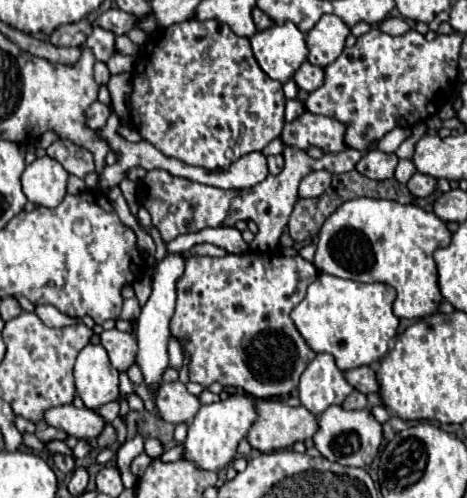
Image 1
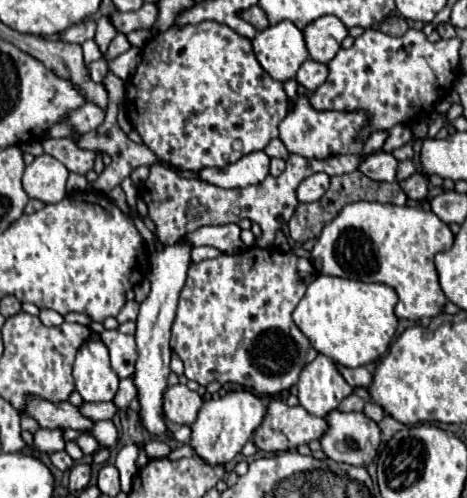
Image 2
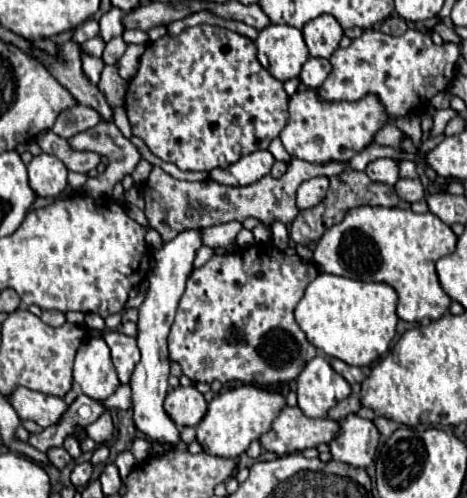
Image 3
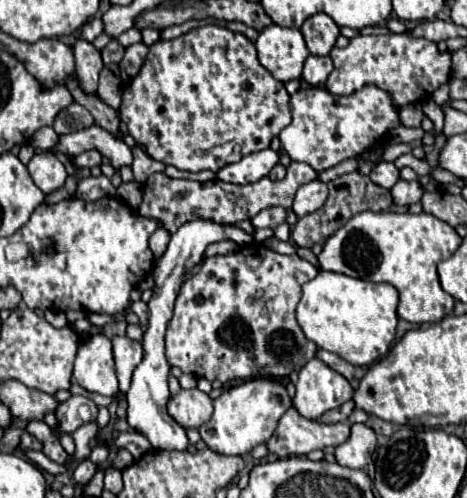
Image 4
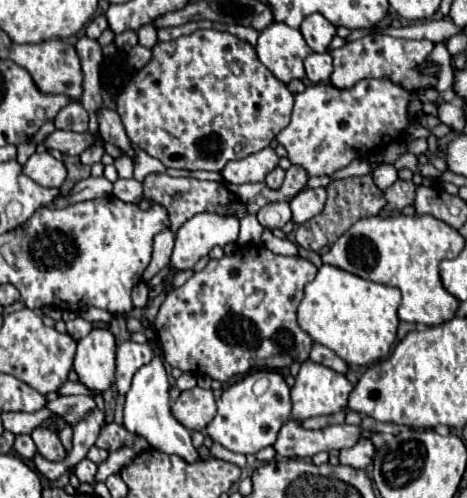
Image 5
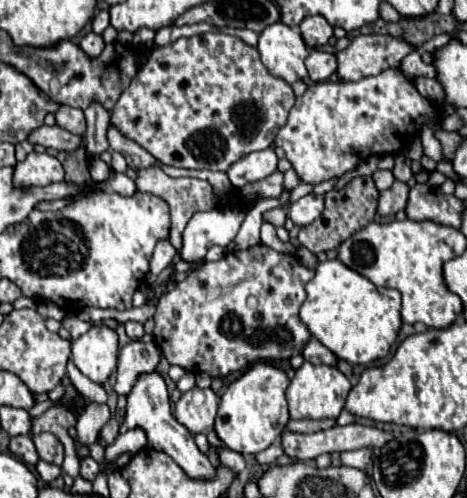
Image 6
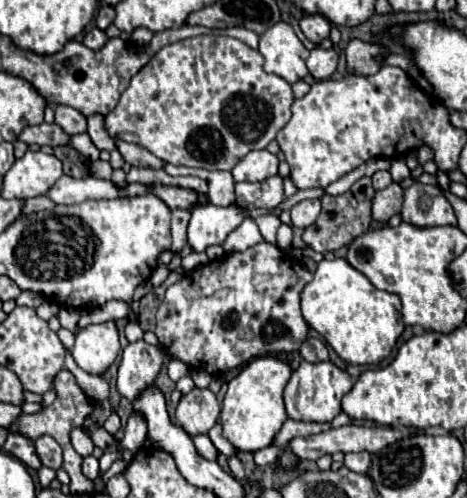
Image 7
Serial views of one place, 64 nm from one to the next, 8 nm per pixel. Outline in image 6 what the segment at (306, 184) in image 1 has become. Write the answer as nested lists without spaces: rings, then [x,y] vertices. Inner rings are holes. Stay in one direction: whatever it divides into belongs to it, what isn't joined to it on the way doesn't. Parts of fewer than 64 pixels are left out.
[[[306,194],[304,198],[296,200],[290,206],[290,220],[296,226],[306,226],[310,222],[314,222],[320,212],[324,210],[324,196],[316,196],[316,194]]]

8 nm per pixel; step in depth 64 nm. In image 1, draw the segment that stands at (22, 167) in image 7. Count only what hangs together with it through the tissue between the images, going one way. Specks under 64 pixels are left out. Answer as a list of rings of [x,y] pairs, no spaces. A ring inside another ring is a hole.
[[[50,156],[36,158],[22,174],[26,198],[44,208],[56,208],[56,204],[60,204],[60,200],[66,196],[66,182],[68,172]]]

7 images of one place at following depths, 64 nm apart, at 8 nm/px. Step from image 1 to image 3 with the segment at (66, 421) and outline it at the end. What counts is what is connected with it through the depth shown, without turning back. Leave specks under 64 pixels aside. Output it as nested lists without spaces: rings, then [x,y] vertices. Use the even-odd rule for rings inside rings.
[[[16,388],[8,400],[22,420],[34,420],[42,428],[58,424],[68,410],[68,404],[62,398],[46,396],[28,388]]]

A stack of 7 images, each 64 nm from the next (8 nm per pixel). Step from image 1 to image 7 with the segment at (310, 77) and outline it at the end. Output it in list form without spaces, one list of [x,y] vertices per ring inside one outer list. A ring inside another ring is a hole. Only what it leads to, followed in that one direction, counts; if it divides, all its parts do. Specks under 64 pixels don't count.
[[[316,48],[310,52],[306,66],[308,66],[314,80],[326,80],[332,76],[332,72],[338,66],[338,52],[334,48],[330,48],[330,50]]]

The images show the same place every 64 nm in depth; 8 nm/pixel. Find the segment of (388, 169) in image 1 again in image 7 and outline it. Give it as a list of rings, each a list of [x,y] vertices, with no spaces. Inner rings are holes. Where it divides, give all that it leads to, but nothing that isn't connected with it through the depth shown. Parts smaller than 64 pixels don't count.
[[[376,172],[376,174],[372,176],[374,190],[384,190],[384,188],[388,188],[392,182],[394,182],[394,180],[392,180],[390,172]]]

